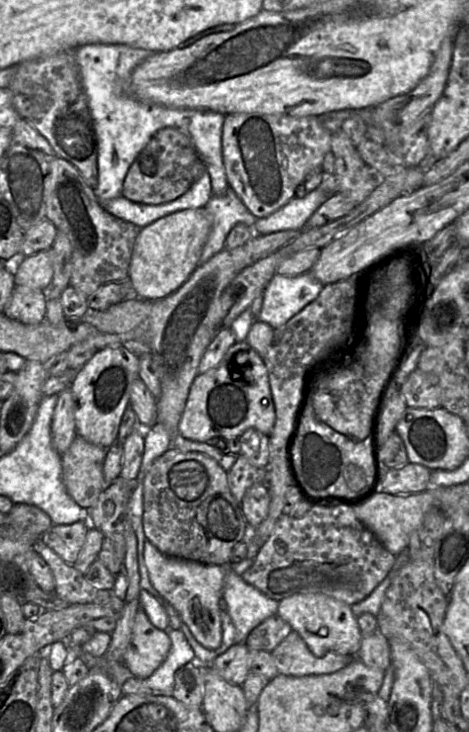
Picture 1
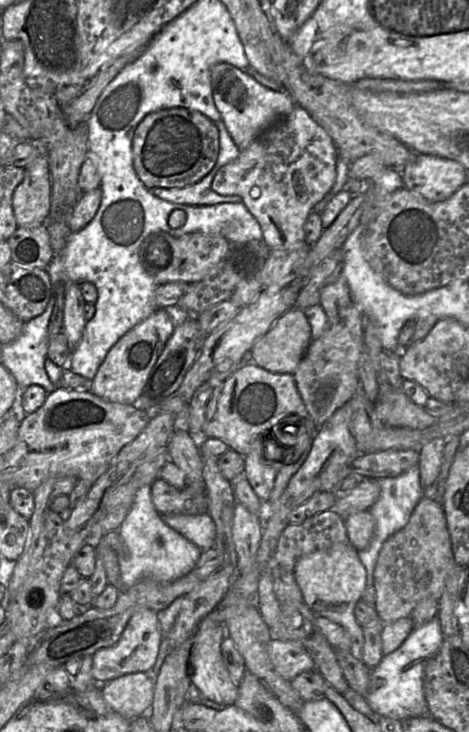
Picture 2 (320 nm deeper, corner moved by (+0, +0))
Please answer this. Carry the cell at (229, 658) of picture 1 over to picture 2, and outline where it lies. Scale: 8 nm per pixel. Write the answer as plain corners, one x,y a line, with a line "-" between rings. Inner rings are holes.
272,638
268,655
277,673
287,680
302,672
316,670
314,660
299,642

